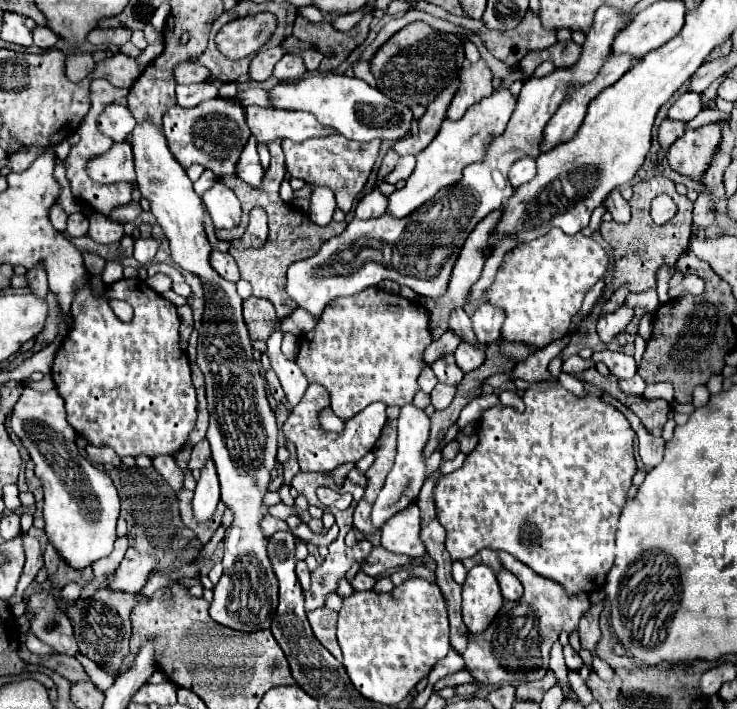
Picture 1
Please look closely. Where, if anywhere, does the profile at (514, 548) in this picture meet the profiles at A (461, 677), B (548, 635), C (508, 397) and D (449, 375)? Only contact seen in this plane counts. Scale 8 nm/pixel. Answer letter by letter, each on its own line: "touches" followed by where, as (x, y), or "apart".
A: apart
B: touches (540, 574)
C: touches (515, 408)
D: apart

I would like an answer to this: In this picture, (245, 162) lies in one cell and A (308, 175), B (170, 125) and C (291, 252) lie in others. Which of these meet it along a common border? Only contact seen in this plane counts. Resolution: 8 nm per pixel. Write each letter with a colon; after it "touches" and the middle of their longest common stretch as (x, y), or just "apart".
A: apart
B: touches (241, 153)
C: touches (250, 184)

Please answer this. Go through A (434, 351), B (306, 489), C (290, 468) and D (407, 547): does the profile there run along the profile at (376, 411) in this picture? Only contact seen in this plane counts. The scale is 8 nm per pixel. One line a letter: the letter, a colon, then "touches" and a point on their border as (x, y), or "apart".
A: apart
B: touches (314, 471)
C: touches (297, 457)
D: apart

